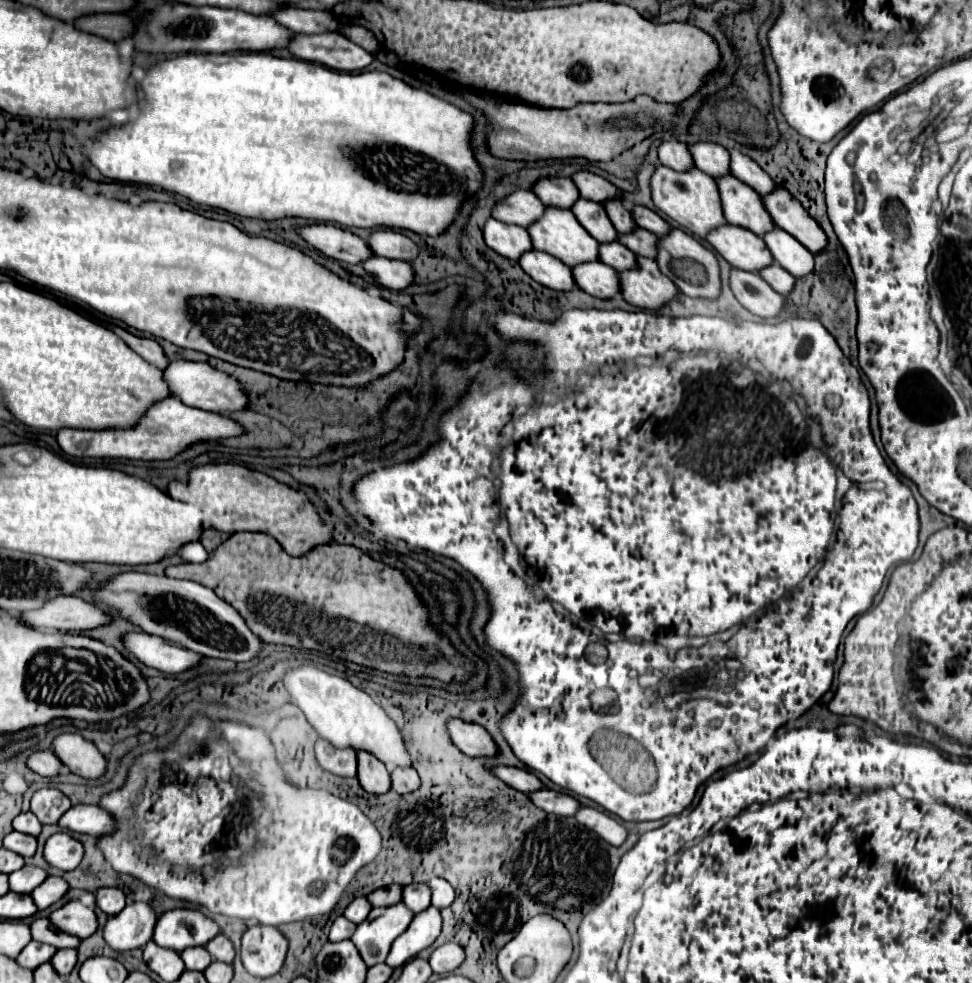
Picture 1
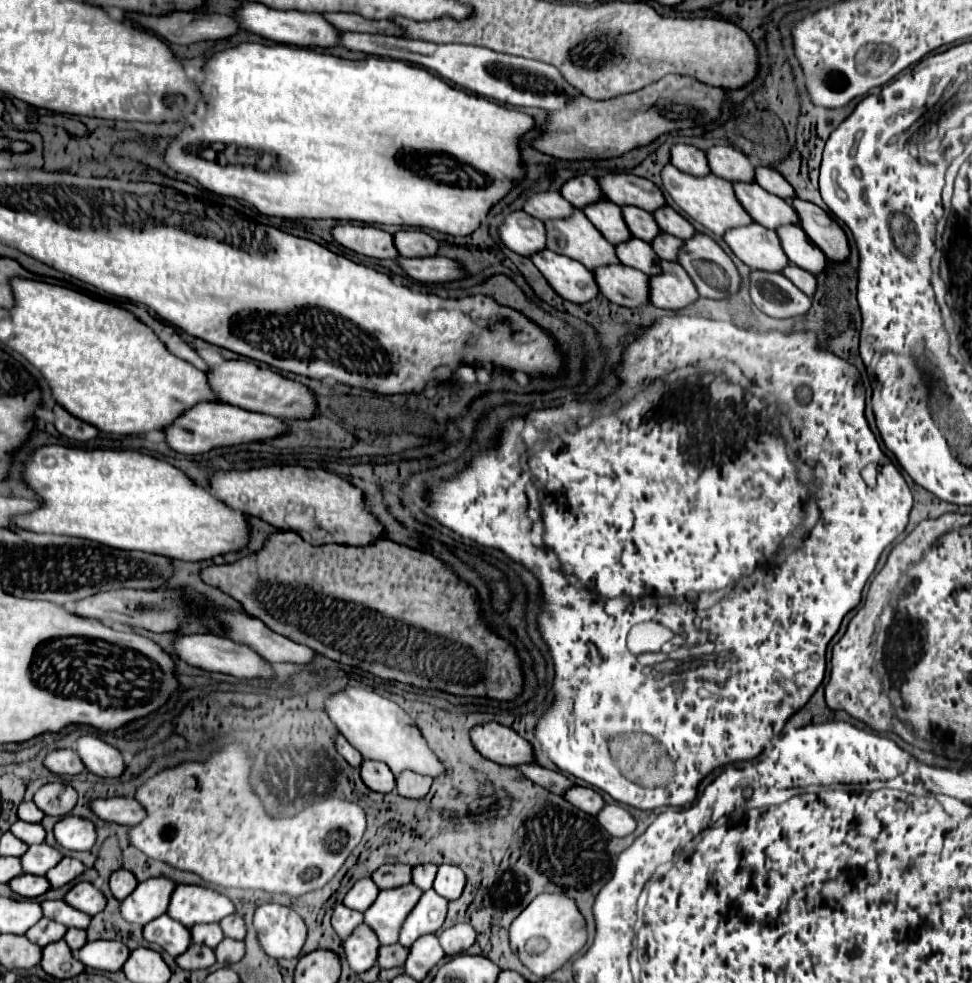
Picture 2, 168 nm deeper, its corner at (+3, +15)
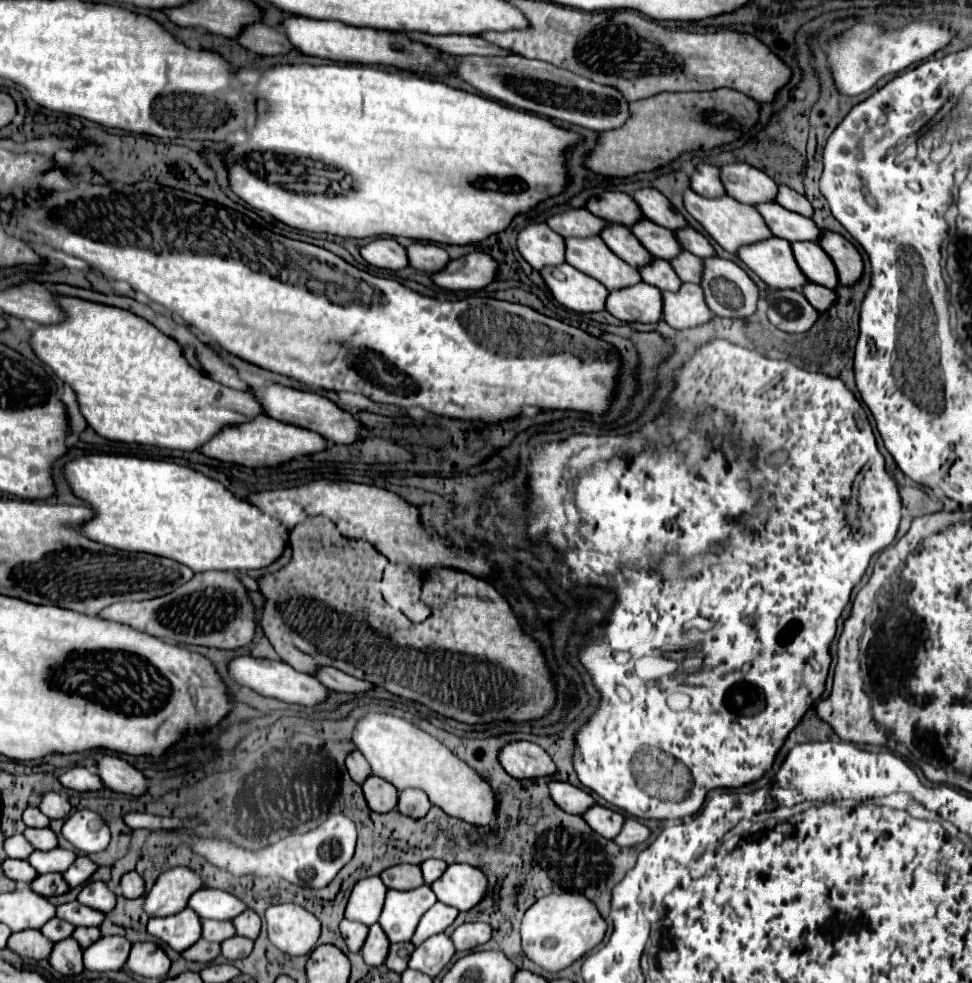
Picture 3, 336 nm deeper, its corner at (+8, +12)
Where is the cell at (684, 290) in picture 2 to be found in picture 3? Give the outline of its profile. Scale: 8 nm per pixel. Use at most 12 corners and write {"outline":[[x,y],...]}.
{"outline":[[700,286],[662,292],[662,318],[678,330],[712,318]]}

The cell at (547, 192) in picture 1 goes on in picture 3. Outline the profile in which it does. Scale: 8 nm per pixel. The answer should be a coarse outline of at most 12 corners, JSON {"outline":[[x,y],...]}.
{"outline":[[604,192],[586,202],[602,220],[632,226],[642,218],[634,200],[622,192]]}

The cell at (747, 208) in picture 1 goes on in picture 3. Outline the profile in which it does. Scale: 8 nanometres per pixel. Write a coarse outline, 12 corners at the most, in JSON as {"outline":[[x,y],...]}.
{"outline":[[776,202],[756,204],[770,232],[788,242],[816,242],[810,218]]}

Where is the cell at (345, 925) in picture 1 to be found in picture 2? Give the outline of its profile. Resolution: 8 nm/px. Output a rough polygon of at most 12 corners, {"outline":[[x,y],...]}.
{"outline":[[335,907],[331,925],[341,939],[363,923],[363,913]]}

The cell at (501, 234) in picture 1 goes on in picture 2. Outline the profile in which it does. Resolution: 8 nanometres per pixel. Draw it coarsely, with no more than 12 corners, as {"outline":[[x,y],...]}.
{"outline":[[511,213],[499,235],[511,251],[545,249],[543,221]]}

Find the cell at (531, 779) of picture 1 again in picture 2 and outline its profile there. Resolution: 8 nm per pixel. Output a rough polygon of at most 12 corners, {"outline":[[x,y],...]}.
{"outline":[[537,763],[519,771],[537,785],[565,795],[575,787],[563,773],[543,769]]}

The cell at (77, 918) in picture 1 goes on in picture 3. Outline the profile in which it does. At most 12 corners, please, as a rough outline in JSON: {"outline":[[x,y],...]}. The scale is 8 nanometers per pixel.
{"outline":[[88,882],[76,900],[92,910],[110,912],[114,892],[104,882]]}

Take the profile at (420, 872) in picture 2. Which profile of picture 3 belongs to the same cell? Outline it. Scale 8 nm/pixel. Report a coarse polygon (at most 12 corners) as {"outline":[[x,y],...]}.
{"outline":[[442,860],[420,864],[424,884],[432,884],[444,872]]}

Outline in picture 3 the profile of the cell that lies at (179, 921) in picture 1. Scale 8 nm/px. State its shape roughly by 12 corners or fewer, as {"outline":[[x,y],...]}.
{"outline":[[200,888],[188,898],[200,918],[232,920],[246,904],[224,890]]}

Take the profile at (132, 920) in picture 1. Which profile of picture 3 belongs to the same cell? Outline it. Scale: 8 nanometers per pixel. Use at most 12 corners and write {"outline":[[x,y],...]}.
{"outline":[[188,868],[158,876],[142,910],[172,916],[186,908],[202,880]]}

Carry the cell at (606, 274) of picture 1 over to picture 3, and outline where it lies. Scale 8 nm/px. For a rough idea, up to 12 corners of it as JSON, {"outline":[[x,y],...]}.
{"outline":[[612,290],[606,310],[624,322],[658,322],[660,290]]}

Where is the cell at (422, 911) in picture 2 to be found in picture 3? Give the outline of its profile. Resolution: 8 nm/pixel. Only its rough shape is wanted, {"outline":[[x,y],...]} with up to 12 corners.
{"outline":[[442,902],[420,918],[410,942],[420,946],[432,934],[444,932],[458,916]]}

